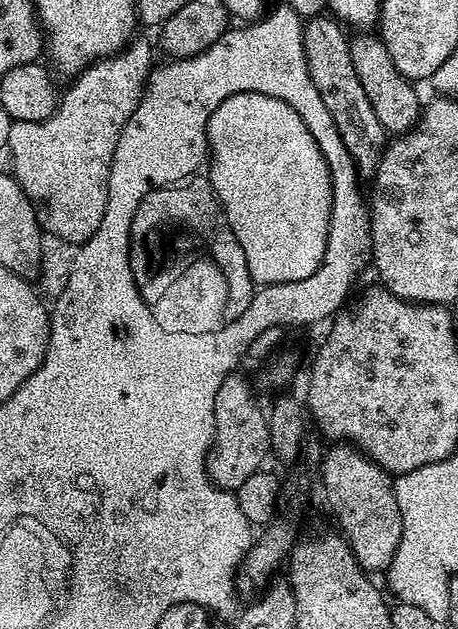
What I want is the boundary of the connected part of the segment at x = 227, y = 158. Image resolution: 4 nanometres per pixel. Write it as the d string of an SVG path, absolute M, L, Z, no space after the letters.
M245 89L233 97L226 98L210 115L209 125L206 127L209 162L207 165L207 176L213 189L219 191L227 205L227 213L231 217L231 223L243 243L243 249L249 259L251 273L259 281L273 281L273 279L288 279L290 283L305 280L311 277L324 260L325 249L328 247L329 221L332 213L332 183L331 174L328 171L328 163L324 155L317 148L313 135L305 128L305 123L299 115L298 108L286 99L279 99L274 94L257 89Z

